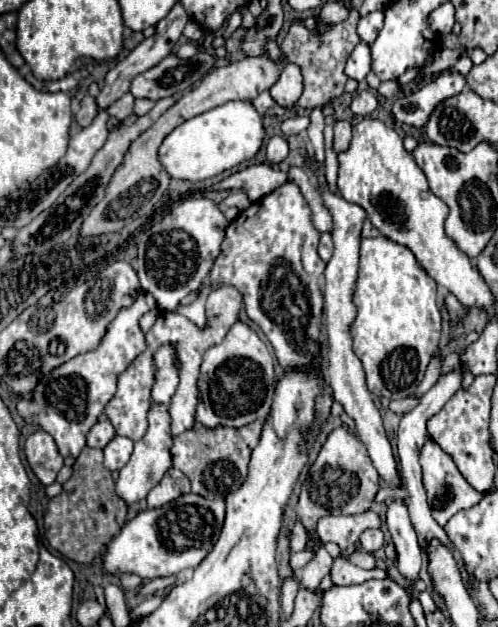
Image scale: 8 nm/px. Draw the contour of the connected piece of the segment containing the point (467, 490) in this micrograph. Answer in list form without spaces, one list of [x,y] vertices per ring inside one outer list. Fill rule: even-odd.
[[[429,439],[421,449],[421,467],[423,467],[423,485],[427,491],[427,503],[431,507],[431,515],[439,525],[445,525],[455,513],[461,509],[469,509],[481,501],[481,493],[475,491],[459,473],[455,461],[449,453],[445,453],[433,439]]]

